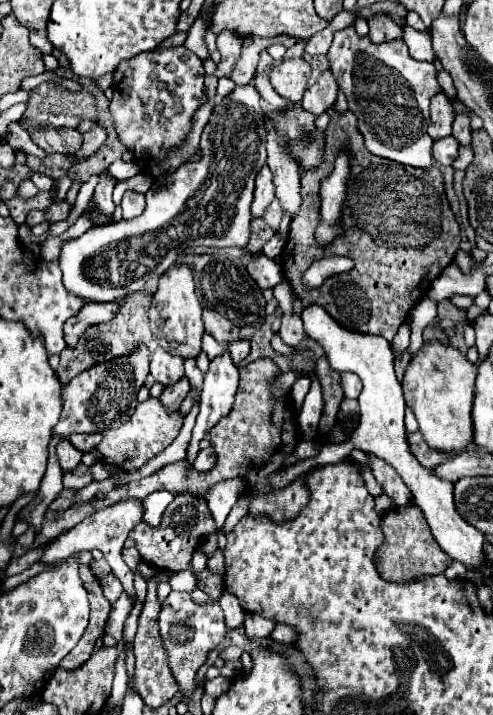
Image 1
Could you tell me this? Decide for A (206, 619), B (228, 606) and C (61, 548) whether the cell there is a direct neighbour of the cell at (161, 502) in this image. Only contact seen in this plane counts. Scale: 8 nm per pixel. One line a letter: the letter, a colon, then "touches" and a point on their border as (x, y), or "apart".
A: apart
B: apart
C: touches (144, 510)

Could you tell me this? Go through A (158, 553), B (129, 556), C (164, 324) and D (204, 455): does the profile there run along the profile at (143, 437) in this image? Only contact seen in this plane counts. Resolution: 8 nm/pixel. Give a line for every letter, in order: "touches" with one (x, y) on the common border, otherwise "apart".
A: apart
B: apart
C: apart
D: apart

